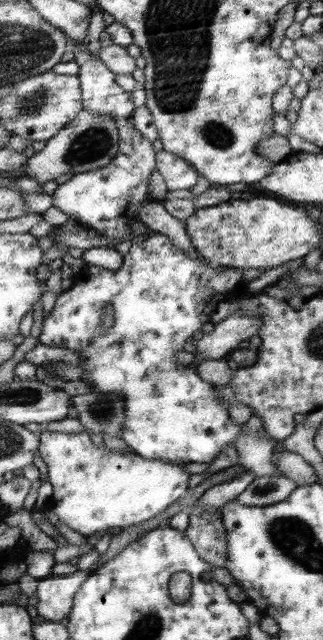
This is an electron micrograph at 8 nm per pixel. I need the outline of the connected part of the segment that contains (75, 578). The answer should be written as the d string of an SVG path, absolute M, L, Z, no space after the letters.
M94 566L86 570L73 571L71 574L38 580L36 595L33 599L35 607L45 621L59 623L70 615L75 594L87 577L98 568Z

